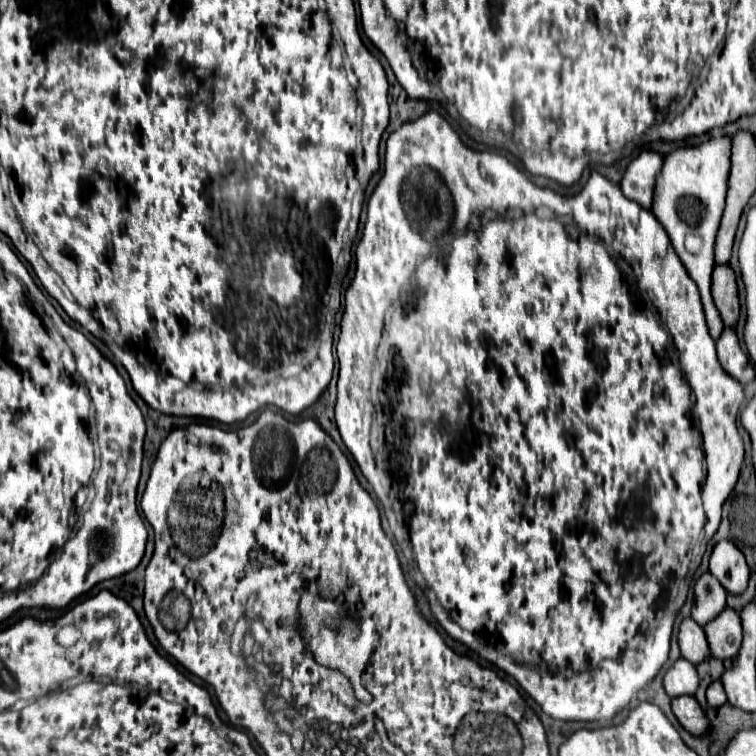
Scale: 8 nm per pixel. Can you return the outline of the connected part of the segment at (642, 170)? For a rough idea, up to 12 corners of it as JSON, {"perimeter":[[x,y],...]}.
{"perimeter":[[641,152],[625,170],[621,192],[651,208],[663,156]]}

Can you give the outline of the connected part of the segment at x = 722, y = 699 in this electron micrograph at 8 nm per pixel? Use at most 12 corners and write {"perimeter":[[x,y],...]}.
{"perimeter":[[717,680],[707,688],[707,704],[719,708],[727,702],[723,684]]}

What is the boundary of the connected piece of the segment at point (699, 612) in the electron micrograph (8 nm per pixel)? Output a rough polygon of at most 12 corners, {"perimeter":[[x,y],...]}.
{"perimeter":[[709,572],[695,582],[691,618],[699,626],[725,610],[725,588]]}

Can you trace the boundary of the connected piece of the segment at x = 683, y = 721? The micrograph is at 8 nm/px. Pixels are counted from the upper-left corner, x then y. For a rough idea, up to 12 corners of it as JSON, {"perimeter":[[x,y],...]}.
{"perimeter":[[693,696],[671,700],[679,724],[699,736],[707,718]]}

